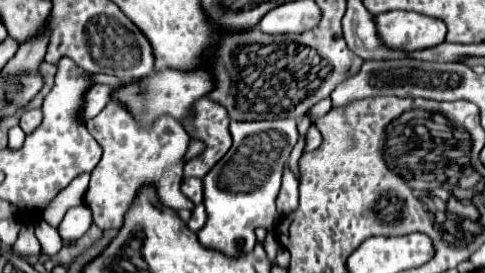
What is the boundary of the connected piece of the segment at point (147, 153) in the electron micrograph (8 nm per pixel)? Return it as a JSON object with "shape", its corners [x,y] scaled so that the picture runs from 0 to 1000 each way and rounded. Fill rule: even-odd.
{"shape":[[[227,370],[194,436],[177,451],[186,495],[210,538],[210,582],[190,626],[186,685],[173,714],[173,751],[190,773],[190,810],[206,839],[243,839],[252,824],[256,780],[264,773],[280,700],[293,670],[318,670],[334,751],[371,766],[400,766],[400,744],[384,729],[371,700],[375,663],[375,568],[388,538],[388,487],[355,429],[330,429],[326,451],[301,480],[280,436],[247,385]]]}

